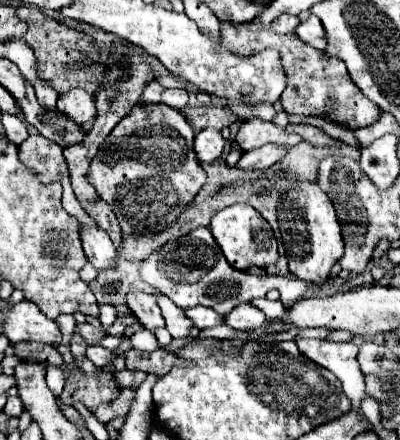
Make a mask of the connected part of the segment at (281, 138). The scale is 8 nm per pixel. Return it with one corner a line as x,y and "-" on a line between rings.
254,118
254,120
240,124
240,130
238,130
234,140
244,152
248,152
248,150
260,148
264,144
278,144
278,146
284,146
284,148
292,148
302,138
296,136
296,134
284,132
284,128
274,126
272,122
264,122
264,120

